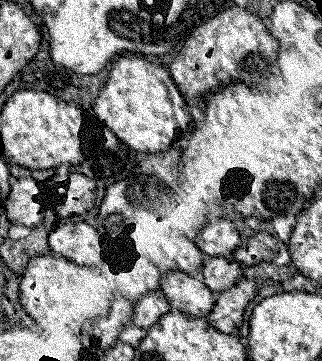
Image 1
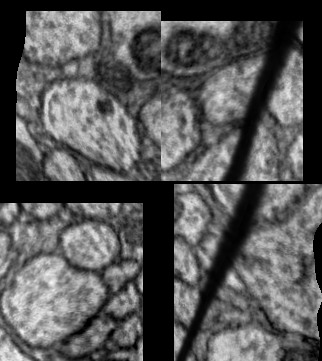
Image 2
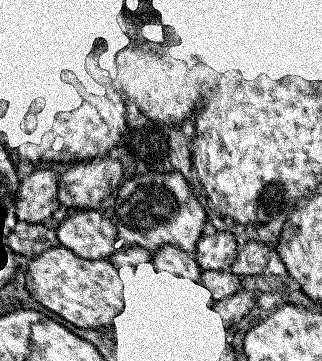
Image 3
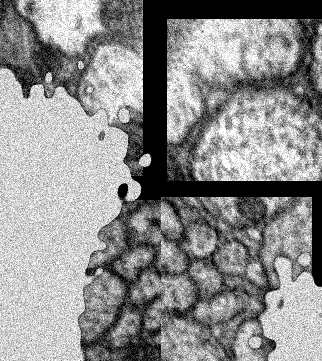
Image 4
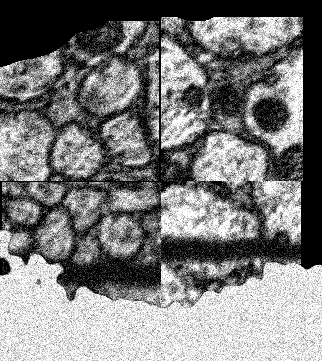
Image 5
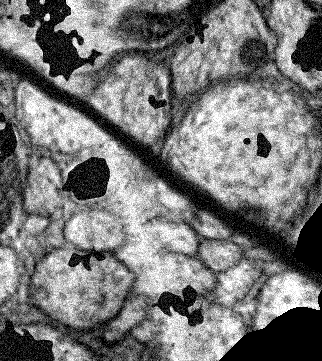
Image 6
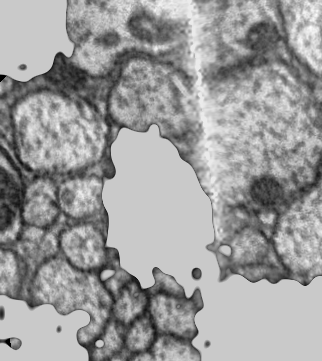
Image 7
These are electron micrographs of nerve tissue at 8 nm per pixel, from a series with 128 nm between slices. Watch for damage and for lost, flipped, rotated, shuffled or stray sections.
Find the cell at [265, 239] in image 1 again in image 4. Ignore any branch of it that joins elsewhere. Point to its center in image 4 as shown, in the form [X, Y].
[234, 258]

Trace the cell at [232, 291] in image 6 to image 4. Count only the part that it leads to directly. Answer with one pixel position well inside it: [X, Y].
[220, 309]

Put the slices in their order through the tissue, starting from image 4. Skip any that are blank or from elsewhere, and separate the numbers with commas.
4, 5, 2, 3, 7, 6, 1

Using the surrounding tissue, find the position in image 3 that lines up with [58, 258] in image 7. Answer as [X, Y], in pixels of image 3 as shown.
[58, 249]

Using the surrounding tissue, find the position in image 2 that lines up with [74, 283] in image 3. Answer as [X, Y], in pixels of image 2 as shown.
[49, 297]

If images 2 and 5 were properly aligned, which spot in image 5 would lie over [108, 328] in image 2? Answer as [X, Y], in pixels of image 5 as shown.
[14, 192]

